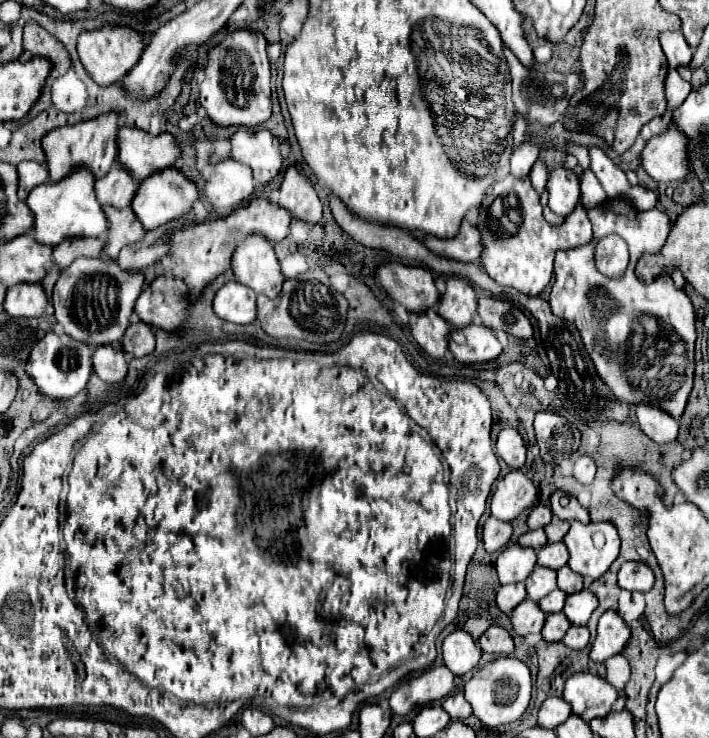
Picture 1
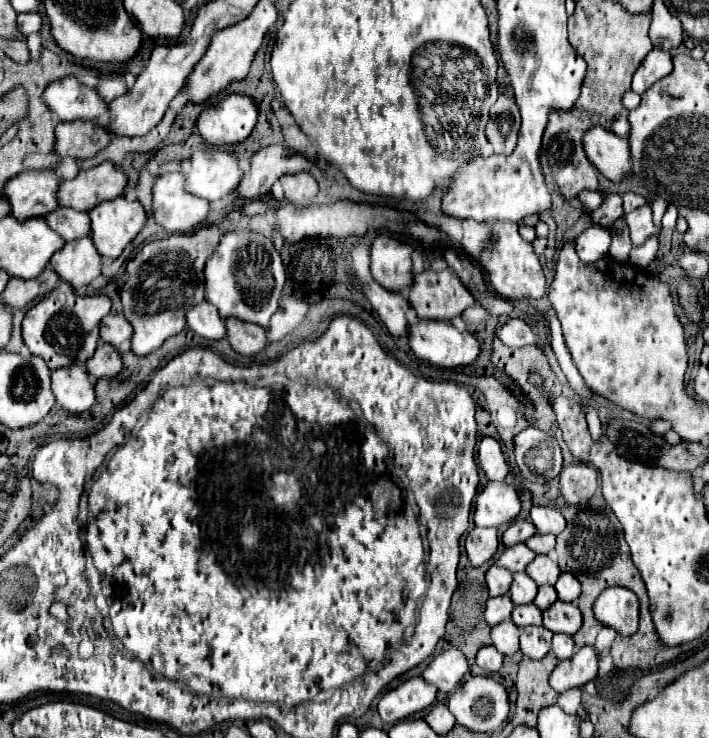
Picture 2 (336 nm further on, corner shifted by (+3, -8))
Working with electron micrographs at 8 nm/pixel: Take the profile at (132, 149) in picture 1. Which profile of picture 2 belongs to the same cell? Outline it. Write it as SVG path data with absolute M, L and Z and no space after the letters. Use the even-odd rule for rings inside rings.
M104 161L92 169L80 171L74 179L64 181L58 193L60 207L72 207L78 211L90 211L102 201L120 197L128 177L114 163Z

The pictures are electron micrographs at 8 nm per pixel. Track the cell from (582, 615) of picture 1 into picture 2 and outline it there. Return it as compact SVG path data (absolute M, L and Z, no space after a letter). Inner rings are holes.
M556 601L544 611L544 627L552 633L574 635L582 627L582 613L576 603Z

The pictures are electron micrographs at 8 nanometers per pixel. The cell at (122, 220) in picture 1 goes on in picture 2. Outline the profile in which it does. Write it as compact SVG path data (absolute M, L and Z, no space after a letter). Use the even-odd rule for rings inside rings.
M92 237L70 241L50 259L50 267L72 287L92 283L102 273L102 255L92 243Z

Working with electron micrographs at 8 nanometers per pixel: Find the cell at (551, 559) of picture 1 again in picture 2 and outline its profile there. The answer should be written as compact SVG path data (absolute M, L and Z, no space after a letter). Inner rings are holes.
M536 555L536 559L526 567L526 573L538 585L554 585L560 575L560 567L550 555Z

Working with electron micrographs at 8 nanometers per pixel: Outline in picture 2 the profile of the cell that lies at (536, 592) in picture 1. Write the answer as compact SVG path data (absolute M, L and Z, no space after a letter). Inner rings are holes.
M514 573L514 581L510 587L510 597L514 605L526 605L532 603L538 593L538 585L530 579L528 573Z

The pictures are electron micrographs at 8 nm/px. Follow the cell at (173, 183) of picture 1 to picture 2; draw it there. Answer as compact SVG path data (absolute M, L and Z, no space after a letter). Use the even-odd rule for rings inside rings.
M116 197L90 211L92 241L102 257L116 259L146 225L146 209L138 199Z

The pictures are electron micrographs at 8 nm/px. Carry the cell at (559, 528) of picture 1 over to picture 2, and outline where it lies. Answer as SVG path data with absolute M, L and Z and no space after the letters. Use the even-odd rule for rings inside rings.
M536 533L534 537L530 537L528 541L526 541L526 545L530 547L530 549L534 549L534 553L550 553L552 549L554 549L554 545L556 545L556 537L554 535L540 535L540 533Z

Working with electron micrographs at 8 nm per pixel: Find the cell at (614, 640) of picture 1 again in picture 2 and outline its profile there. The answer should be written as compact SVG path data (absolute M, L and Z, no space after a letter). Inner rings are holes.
M586 645L578 649L570 659L564 659L556 665L554 673L550 675L550 685L554 685L558 693L564 693L572 687L582 687L598 677L598 663L600 655L594 647Z

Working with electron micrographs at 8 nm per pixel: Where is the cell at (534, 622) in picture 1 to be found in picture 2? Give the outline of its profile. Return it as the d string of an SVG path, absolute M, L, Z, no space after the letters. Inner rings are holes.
M512 621L492 627L492 645L502 655L514 655L520 649L520 629Z

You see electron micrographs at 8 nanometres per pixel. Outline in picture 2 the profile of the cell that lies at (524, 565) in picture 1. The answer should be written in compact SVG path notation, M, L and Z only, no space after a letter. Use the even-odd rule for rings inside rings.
M492 565L492 567L486 571L486 585L488 585L490 597L504 595L504 593L508 593L508 589L510 589L510 585L512 585L512 573L506 571L506 569L502 569L502 567Z

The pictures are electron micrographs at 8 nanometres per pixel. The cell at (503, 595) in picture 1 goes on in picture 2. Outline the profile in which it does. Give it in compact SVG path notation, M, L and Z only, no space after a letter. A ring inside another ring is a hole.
M500 595L500 597L492 597L486 601L486 621L490 627L502 623L502 621L510 621L510 613L514 609L514 603L508 595Z

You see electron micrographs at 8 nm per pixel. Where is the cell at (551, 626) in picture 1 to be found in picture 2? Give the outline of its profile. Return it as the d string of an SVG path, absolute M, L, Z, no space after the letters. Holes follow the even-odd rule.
M526 627L520 635L520 651L530 659L542 659L550 651L552 633L546 627Z

